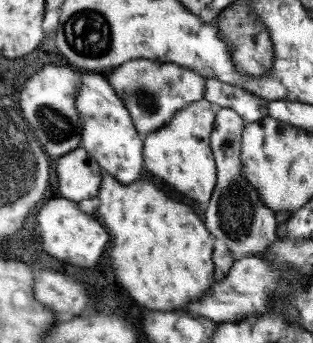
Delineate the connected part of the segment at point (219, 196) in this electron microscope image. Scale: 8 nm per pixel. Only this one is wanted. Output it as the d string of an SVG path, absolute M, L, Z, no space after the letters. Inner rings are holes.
M217 107L213 119L213 130L209 137L216 177L214 190L208 201L206 215L204 215L204 225L208 233L212 233L216 239L224 243L233 260L249 256L260 257L265 249L278 238L275 235L278 221L275 219L274 211L264 207L256 190L241 175L240 142L245 124L232 109Z

